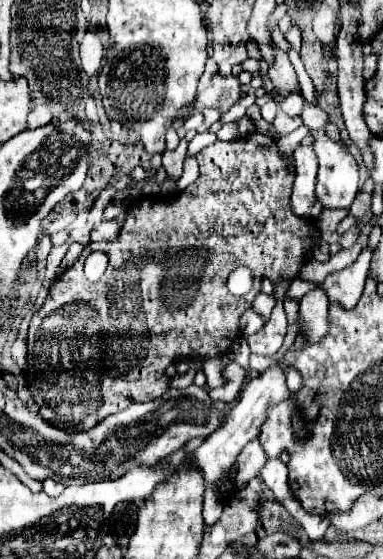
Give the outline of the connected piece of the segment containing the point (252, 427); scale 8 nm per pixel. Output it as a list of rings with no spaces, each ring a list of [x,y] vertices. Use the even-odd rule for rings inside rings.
[[[273,365],[271,369],[267,369],[267,373],[261,373],[259,377],[255,377],[255,379],[251,379],[247,383],[247,387],[245,387],[245,391],[241,395],[241,401],[229,411],[225,423],[213,435],[209,435],[209,439],[197,451],[191,453],[191,463],[195,463],[201,469],[203,477],[205,477],[202,515],[206,525],[215,523],[223,511],[223,505],[220,501],[216,500],[211,483],[215,483],[217,479],[221,479],[231,469],[231,465],[235,463],[239,451],[249,441],[253,441],[255,437],[259,437],[261,425],[265,421],[265,407],[269,407],[269,403],[279,403],[279,401],[283,401],[287,397],[289,397],[289,389],[285,385],[285,377],[283,377],[281,369],[277,365]]]

